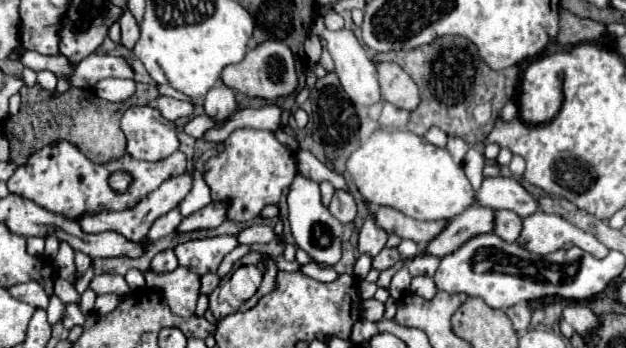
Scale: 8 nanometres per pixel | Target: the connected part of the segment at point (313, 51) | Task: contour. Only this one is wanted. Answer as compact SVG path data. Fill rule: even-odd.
M310 35L304 43L304 49L306 49L306 55L310 61L318 61L320 59L320 53L322 53L322 43L316 35Z

